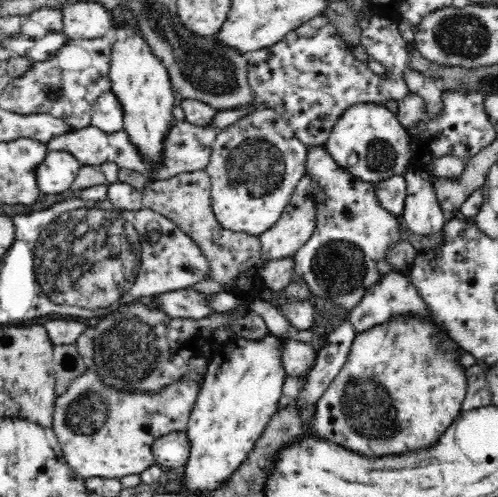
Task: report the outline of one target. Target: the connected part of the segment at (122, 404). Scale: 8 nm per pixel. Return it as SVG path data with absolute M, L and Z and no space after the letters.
M87 362L84 374L76 376L72 382L66 384L62 394L56 394L52 412L52 430L62 447L66 463L83 480L90 478L122 479L129 475L140 475L152 466L160 466L151 451L152 443L165 434L187 429L188 421L199 395L204 376L196 380L188 370L168 386L160 390L127 390L109 388L101 378L99 370L92 362Z

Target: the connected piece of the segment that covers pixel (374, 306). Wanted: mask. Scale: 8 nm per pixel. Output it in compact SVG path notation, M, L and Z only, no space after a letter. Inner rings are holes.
M392 270L368 288L366 294L360 298L360 302L349 312L348 317L358 333L378 326L378 324L386 322L388 318L398 314L415 314L415 316L428 316L436 319L432 316L432 312L424 299L418 294L416 287L412 286L409 277L402 272Z

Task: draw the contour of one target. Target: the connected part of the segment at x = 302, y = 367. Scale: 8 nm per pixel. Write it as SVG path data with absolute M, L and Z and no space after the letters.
M292 339L283 346L283 365L288 377L303 379L315 363L318 350L308 342Z

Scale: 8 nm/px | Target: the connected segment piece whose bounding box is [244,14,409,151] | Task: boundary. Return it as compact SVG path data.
M325 15L316 16L304 25L298 26L297 30L292 30L292 33L286 35L284 40L261 50L244 53L244 57L248 60L247 79L257 100L265 102L268 109L274 109L280 113L284 121L292 127L296 139L306 145L306 151L312 147L325 148L326 141L340 118L340 114L348 106L360 104L360 102L387 105L391 100L400 100L404 94L408 94L409 88L403 77L403 71L409 65L408 44L401 39L397 21L385 15L374 15L369 20L368 28L362 30L360 44L368 53L369 59L376 60L385 67L384 74L379 75L372 72L365 62L354 58L352 46L340 37Z

